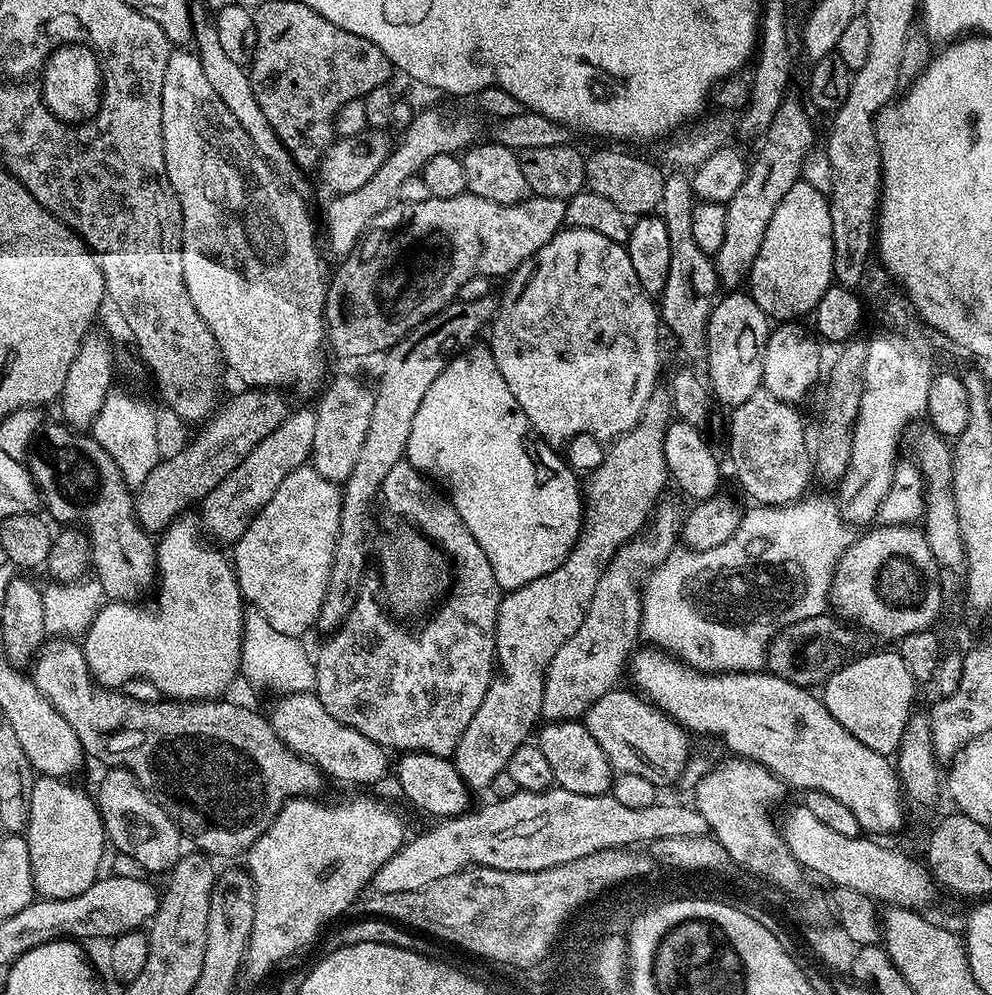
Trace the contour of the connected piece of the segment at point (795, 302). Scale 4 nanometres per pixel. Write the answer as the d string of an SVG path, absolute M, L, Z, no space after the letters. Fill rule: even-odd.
M797 180L790 190L786 190L786 198L778 202L778 210L774 210L774 218L770 218L766 226L762 246L752 259L746 277L754 302L758 302L764 313L776 322L792 322L804 318L800 316L812 314L819 300L834 284L834 242L828 196L814 185L807 184L806 180Z

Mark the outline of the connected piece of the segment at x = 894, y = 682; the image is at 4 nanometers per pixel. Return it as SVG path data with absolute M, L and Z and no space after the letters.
M899 651L872 652L869 656L860 656L857 660L841 663L840 667L824 681L822 685L822 699L826 710L835 718L842 727L862 746L870 746L870 750L892 754L897 751L899 740L903 736L908 717L913 714L912 703L916 700L918 681L906 670L906 662L902 662Z

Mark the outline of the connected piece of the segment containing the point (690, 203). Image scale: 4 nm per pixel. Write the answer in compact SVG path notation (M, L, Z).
M680 170L665 177L660 215L666 222L670 237L670 269L658 302L658 311L663 325L674 334L685 356L694 362L707 359L707 329L709 314L717 295L720 279L713 259L702 251L693 238L693 210L696 197L691 179Z

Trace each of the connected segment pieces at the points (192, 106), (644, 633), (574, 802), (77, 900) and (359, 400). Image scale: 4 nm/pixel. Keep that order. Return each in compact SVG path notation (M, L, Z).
M173 50L168 55L166 62L166 78L162 78L162 138L164 139L164 157L166 158L166 174L170 178L170 186L176 192L176 197L180 203L182 210L182 274L186 282L186 290L190 294L190 302L194 302L194 310L198 310L198 314L202 314L202 322L206 322L206 326L210 326L210 334L214 334L214 338L218 342L221 353L226 354L226 364L229 369L236 371L236 376L241 380L241 385L251 386L254 388L274 388L279 389L280 384L297 384L300 388L312 388L320 380L320 375L324 372L324 352L326 353L326 325L324 322L324 301L326 291L326 274L324 278L324 268L320 265L320 252L316 249L316 232L312 229L312 216L308 213L308 208L304 205L305 197L299 192L292 191L291 188L285 186L280 177L273 172L272 167L265 162L257 153L255 146L250 142L250 138L246 134L246 130L242 130L242 126L238 122L238 118L234 118L234 114L230 114L230 110L226 110L226 102L222 102L222 98L218 98L218 94L214 94L214 90L210 86L210 82L206 79L205 72L202 71L202 62L195 51L192 50Z
M812 495L791 504L752 506L741 515L736 533L729 540L705 552L693 552L687 546L673 548L659 566L647 573L642 588L640 636L699 672L757 671L765 663L768 643L780 629L793 621L825 615L836 564L854 539L839 503L833 497Z
M555 786L544 792L514 793L510 798L493 799L492 804L484 804L481 808L473 807L461 816L449 816L441 819L429 832L407 841L404 847L390 857L372 877L371 887L382 894L422 890L438 878L446 878L455 872L463 872L466 868L479 866L497 868L507 872L537 872L554 866L562 866L566 862L574 862L578 858L586 858L586 854L601 852L607 848L627 848L629 846L648 846L653 840L662 838L686 838L687 836L709 835L708 823L695 806L688 804L663 804L657 802L650 806L642 806L642 810L634 810L631 806L622 806L618 798L610 794L595 796L594 794L574 794L565 788Z
M108 874L99 877L89 889L72 898L38 898L23 909L23 912L28 912L28 940L36 940L40 944L66 937L112 940L122 933L135 931L149 923L157 912L160 894L149 882L147 879Z
M342 374L331 382L315 407L314 446L310 460L315 471L332 483L343 483L353 472L369 429L374 396L370 386L368 388L358 379Z

